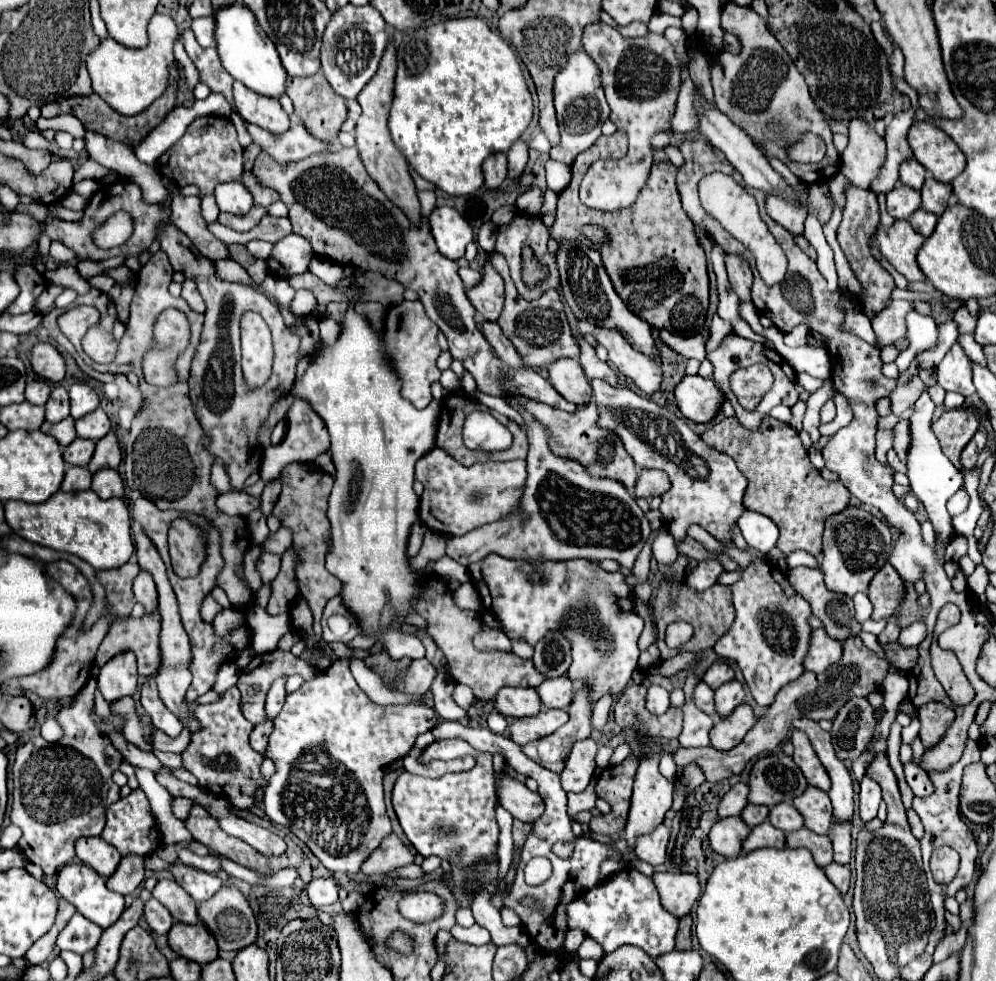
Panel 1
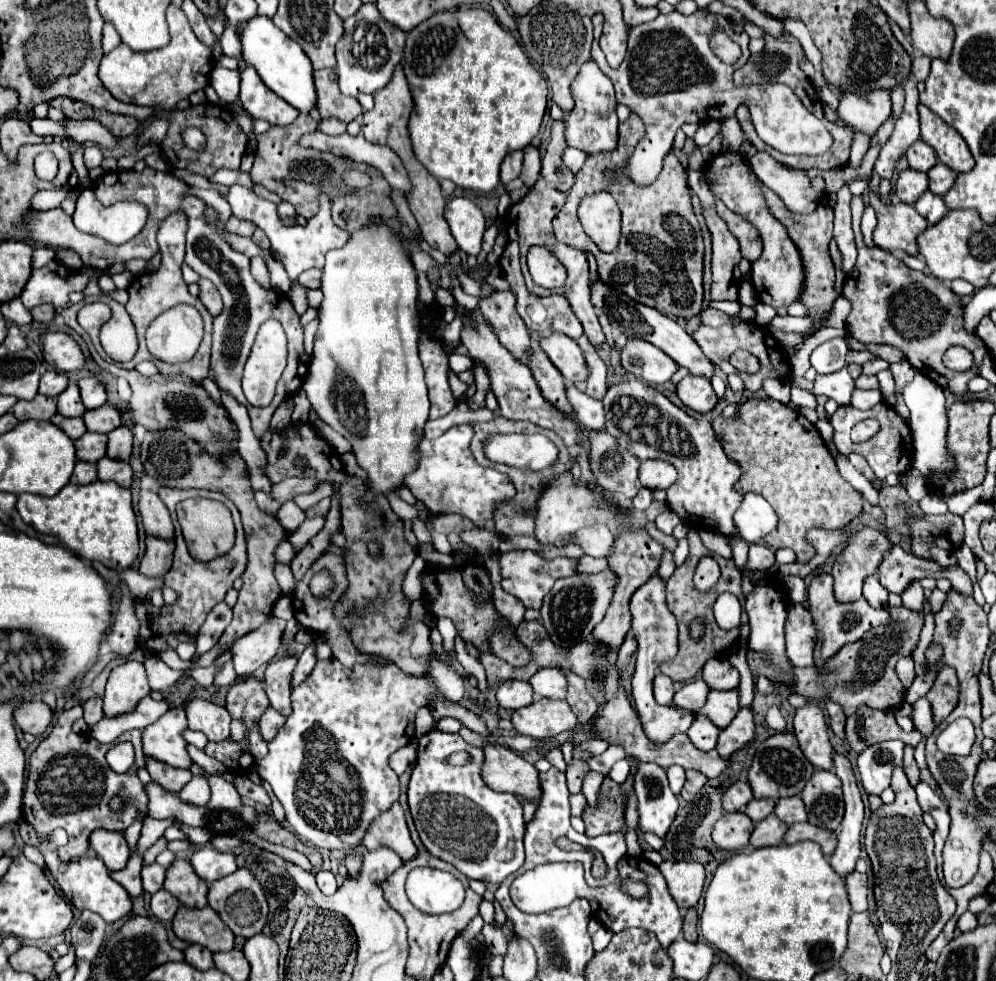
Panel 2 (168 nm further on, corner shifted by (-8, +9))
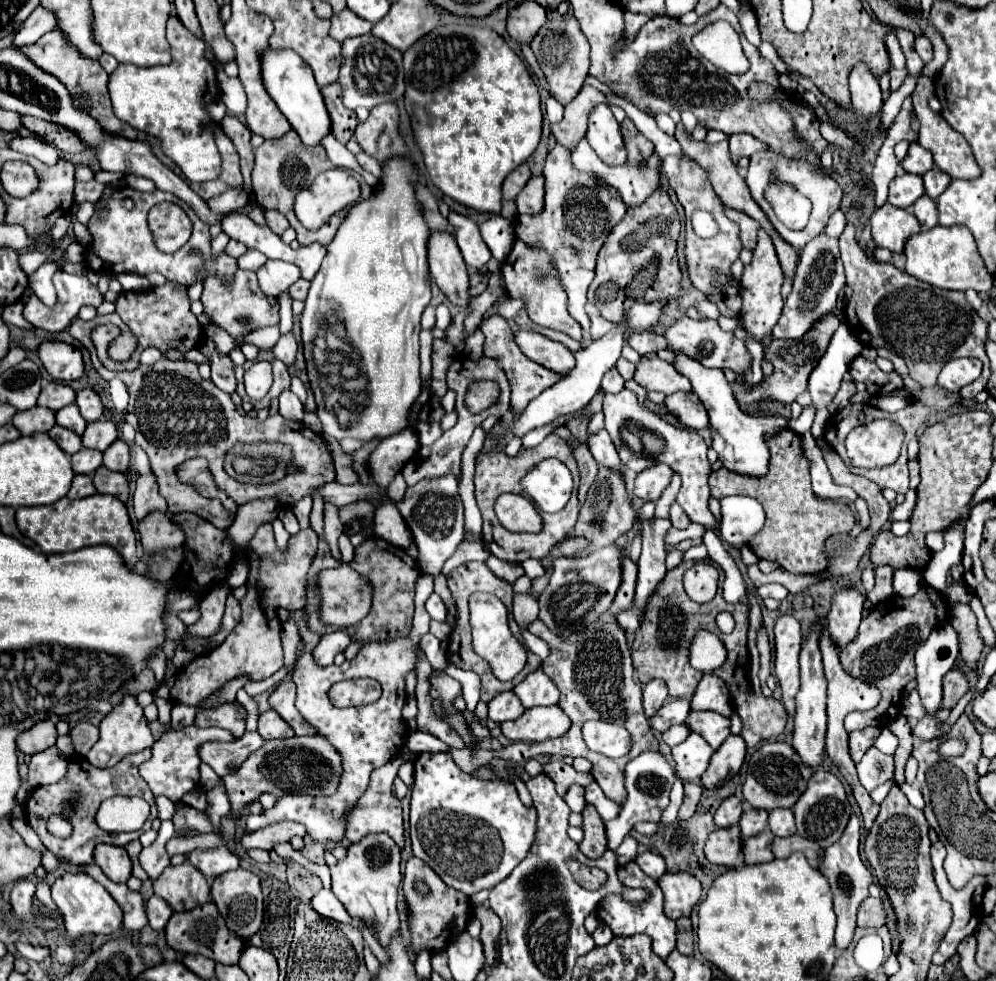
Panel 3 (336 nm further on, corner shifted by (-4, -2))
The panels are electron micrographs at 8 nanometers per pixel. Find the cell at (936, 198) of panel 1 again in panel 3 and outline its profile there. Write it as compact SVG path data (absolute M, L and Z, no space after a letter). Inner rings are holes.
M932 168L930 172L926 172L924 176L922 176L922 180L924 180L924 188L926 188L926 196L930 196L932 200L936 200L946 188L948 188L948 184L950 184L950 176L946 176L942 170L938 170L938 168Z

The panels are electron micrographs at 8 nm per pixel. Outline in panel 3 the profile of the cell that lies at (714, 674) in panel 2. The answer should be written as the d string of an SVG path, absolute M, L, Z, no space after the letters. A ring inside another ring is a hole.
M704 674L690 704L692 710L714 710L724 716L732 714L732 700L726 682L714 674Z

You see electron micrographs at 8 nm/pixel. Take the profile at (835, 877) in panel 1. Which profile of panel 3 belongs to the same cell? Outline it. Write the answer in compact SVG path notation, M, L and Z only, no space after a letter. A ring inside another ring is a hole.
M868 896L860 908L858 908L858 926L870 926L870 928L880 928L884 924L884 918L886 918L886 912L884 912L884 906L878 898L872 898Z

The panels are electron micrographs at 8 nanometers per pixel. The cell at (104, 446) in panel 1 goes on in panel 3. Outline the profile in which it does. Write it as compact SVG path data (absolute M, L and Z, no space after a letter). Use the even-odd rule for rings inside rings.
M116 440L114 444L110 444L110 446L104 450L104 466L110 468L110 470L126 472L126 470L128 470L128 460L130 460L128 444L122 442L122 440Z

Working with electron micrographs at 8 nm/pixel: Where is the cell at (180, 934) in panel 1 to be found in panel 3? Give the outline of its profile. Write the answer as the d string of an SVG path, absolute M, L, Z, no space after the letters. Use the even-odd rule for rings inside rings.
M212 902L198 906L190 912L174 912L166 924L166 942L176 952L202 954L202 956L208 956L210 960L216 960L220 964L238 964L238 958L244 948L244 942L238 936L230 934L230 930L226 928L222 916L218 914L218 910Z

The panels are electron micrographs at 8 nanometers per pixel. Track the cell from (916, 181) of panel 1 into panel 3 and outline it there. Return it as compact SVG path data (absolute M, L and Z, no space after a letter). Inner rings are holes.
M912 142L910 148L908 148L908 154L906 158L902 160L902 168L908 172L908 174L926 174L928 170L934 168L934 160L930 156L930 152L926 148L922 148L918 142Z

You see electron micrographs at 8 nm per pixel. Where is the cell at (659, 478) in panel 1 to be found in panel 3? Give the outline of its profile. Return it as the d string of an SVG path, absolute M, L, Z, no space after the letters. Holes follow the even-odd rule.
M656 464L652 468L642 470L634 482L634 496L642 500L658 500L666 490L666 486L670 484L672 476L674 472L666 464Z

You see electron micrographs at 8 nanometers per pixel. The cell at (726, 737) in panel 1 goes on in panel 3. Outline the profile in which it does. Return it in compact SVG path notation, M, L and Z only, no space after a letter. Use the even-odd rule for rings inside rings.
M728 736L728 740L714 752L708 770L702 774L704 788L718 788L738 774L746 756L746 742L742 736Z

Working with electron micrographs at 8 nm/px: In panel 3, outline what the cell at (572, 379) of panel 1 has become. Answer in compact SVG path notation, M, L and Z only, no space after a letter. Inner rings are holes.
M518 330L514 336L522 352L544 368L560 376L568 376L574 370L574 354L564 344L528 330Z

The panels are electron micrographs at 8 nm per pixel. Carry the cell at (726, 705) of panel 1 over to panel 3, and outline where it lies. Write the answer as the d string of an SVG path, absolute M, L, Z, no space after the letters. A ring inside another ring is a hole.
M690 712L686 726L692 732L698 732L714 750L722 746L722 742L730 736L730 718L720 716L718 712Z

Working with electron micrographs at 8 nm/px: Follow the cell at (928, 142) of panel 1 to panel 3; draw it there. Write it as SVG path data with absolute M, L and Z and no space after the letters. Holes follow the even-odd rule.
M918 78L918 84L916 84L916 90L912 92L912 102L914 102L914 112L916 112L916 118L920 122L920 130L918 130L918 144L924 146L926 150L932 152L934 156L934 162L936 166L946 172L950 178L960 178L960 180L972 180L972 178L978 178L980 176L980 168L972 156L972 150L968 146L968 142L964 140L962 134L954 132L946 120L942 118L940 112L932 112L928 108L928 98L934 96L934 82L932 78Z

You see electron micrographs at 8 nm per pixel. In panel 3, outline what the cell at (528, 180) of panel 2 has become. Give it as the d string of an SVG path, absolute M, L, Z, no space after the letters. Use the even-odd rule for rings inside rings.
M532 174L530 180L526 182L524 190L516 196L518 212L520 214L538 214L542 210L542 200L544 200L544 176Z

